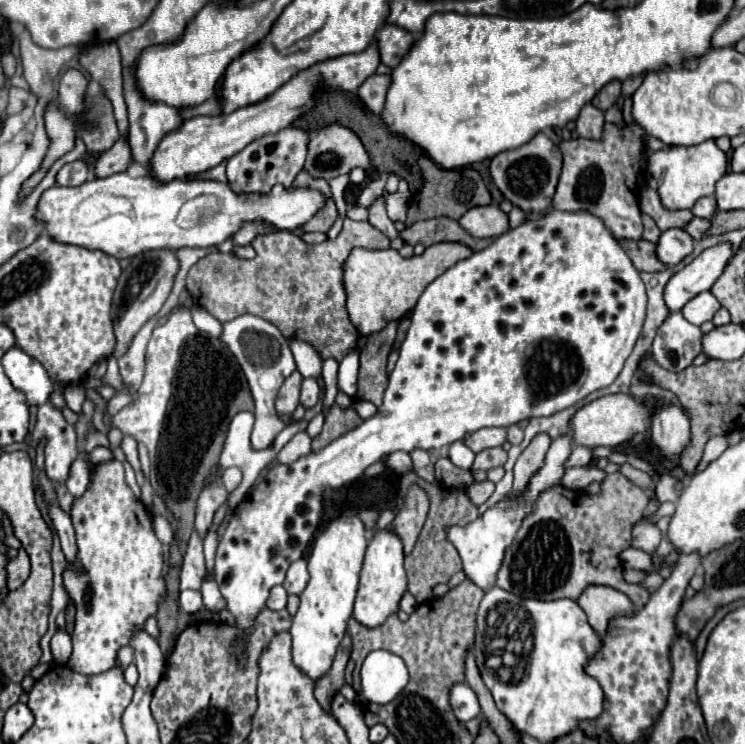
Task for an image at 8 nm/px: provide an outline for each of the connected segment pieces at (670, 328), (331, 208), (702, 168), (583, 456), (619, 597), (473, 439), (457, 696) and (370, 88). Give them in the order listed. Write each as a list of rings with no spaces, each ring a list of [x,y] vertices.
[[[670,313],[652,341],[652,357],[668,371],[680,373],[702,353],[702,331],[684,319],[682,313]]]
[[[332,199],[326,203],[326,207],[318,213],[318,215],[314,215],[312,219],[310,219],[310,223],[306,223],[302,229],[304,231],[328,231],[330,227],[332,227],[332,223],[336,221],[336,215],[338,215],[338,211],[336,211],[336,205],[332,203]]]
[[[712,139],[692,147],[670,147],[664,151],[648,153],[648,185],[652,181],[652,187],[660,195],[660,201],[666,209],[692,209],[700,197],[714,195],[716,181],[726,173],[726,163],[726,155],[716,147]]]
[[[576,445],[570,459],[568,459],[568,467],[586,467],[594,461],[594,455],[592,455],[592,449],[590,447],[582,447],[582,445]]]
[[[590,585],[578,599],[578,605],[588,615],[588,623],[592,625],[592,629],[600,635],[608,633],[608,625],[612,619],[634,613],[634,605],[624,593],[602,585]]]
[[[496,427],[496,429],[480,429],[476,433],[472,433],[468,439],[464,439],[464,443],[474,451],[482,451],[488,447],[500,447],[506,443],[506,427]]]
[[[456,683],[450,689],[450,705],[458,721],[466,723],[480,715],[480,705],[476,693],[466,683]]]
[[[372,75],[360,85],[358,97],[372,113],[382,113],[388,85],[390,85],[390,75]]]

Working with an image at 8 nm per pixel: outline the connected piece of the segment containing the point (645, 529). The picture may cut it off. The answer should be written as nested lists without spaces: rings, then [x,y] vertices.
[[[638,521],[634,525],[634,529],[632,529],[632,547],[640,549],[640,551],[644,551],[648,555],[652,555],[658,549],[660,539],[662,539],[662,533],[654,523]]]

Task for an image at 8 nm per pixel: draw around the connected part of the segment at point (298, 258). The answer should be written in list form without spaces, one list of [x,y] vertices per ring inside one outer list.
[[[344,219],[344,227],[336,239],[326,239],[318,245],[306,243],[302,237],[286,231],[278,233],[268,233],[268,235],[258,235],[258,255],[250,261],[236,259],[228,253],[210,253],[204,259],[200,259],[188,273],[186,279],[186,289],[188,293],[196,299],[200,307],[204,307],[212,317],[220,321],[220,317],[238,317],[242,313],[258,315],[272,325],[276,325],[286,339],[302,339],[316,347],[320,359],[336,359],[338,363],[350,353],[350,351],[360,351],[360,331],[350,323],[344,301],[344,285],[342,285],[342,265],[348,257],[348,253],[354,247],[364,247],[364,249],[388,249],[390,239],[374,229],[368,221],[352,221]]]

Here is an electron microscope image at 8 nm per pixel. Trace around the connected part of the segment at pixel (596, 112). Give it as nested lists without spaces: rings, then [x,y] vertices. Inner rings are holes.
[[[584,105],[576,119],[576,133],[584,139],[600,139],[604,131],[604,113],[594,105]]]

